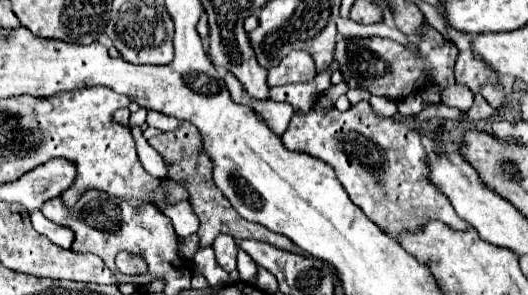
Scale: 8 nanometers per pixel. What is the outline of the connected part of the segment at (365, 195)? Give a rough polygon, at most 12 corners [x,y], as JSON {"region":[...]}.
{"region":[[293,112],[283,144],[327,162],[391,238],[469,228],[409,118]]}

